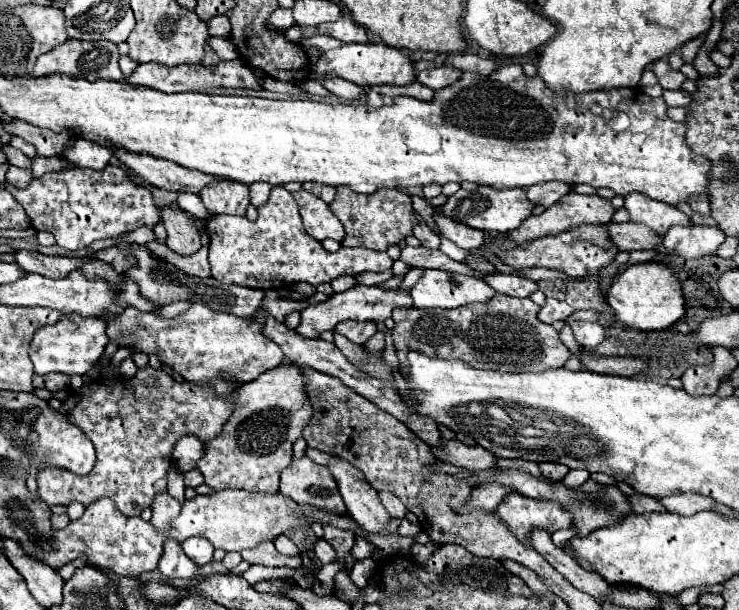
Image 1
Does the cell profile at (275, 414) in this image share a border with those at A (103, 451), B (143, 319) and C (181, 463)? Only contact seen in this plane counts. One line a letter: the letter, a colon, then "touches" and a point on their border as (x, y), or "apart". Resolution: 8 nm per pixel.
A: touches (229, 416)
B: touches (263, 373)
C: touches (201, 456)

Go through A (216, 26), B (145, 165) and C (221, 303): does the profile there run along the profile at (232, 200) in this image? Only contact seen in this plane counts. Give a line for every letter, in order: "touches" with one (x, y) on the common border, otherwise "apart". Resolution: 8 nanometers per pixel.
A: apart
B: touches (210, 183)
C: apart

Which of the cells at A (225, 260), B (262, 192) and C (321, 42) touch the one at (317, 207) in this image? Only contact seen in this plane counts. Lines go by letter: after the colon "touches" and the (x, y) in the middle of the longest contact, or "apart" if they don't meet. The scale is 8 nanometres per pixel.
A: touches (302, 221)
B: apart
C: apart

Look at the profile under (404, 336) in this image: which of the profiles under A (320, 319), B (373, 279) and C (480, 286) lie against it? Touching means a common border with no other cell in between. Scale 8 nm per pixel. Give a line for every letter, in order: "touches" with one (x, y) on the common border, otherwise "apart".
A: touches (398, 307)
B: apart
C: touches (454, 307)

